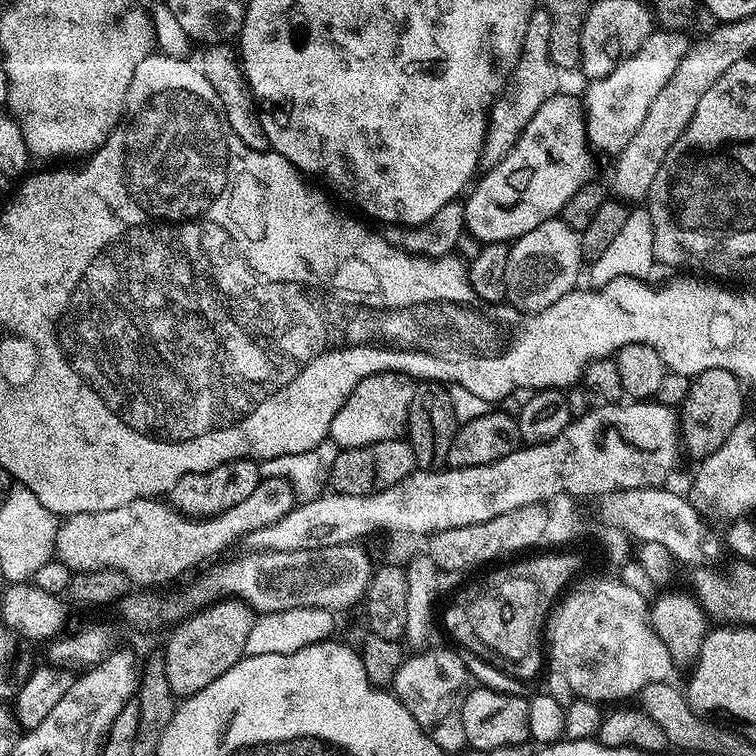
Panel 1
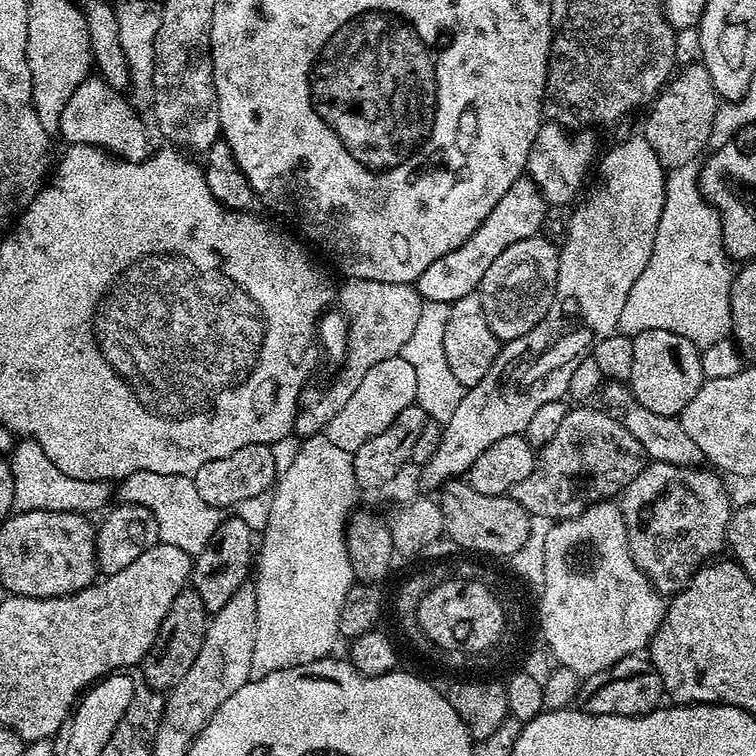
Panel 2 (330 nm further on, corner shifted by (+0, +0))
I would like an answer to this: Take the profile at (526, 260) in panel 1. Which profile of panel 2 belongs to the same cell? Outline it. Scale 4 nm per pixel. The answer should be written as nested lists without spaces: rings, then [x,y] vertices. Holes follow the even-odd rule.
[[[537,234],[511,244],[486,270],[479,286],[486,318],[496,339],[507,342],[526,334],[550,310],[556,300],[560,254],[553,241]]]

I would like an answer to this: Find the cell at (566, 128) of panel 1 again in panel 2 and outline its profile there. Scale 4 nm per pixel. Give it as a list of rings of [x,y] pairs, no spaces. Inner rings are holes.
[[[530,178],[516,180],[514,186],[510,186],[502,198],[498,198],[498,206],[486,214],[482,226],[478,226],[478,230],[474,230],[474,234],[470,234],[462,246],[450,250],[450,254],[442,254],[438,262],[433,262],[418,277],[414,285],[416,291],[425,301],[446,302],[450,305],[458,298],[466,298],[479,289],[486,270],[490,270],[494,258],[498,258],[502,250],[514,242],[537,235],[543,229],[545,211],[546,201],[536,183]]]

